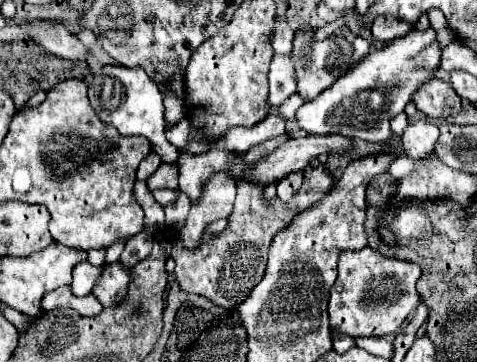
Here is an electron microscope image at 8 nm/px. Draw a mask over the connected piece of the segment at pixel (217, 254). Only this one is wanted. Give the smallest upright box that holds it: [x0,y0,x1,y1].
[171,167,333,307]

